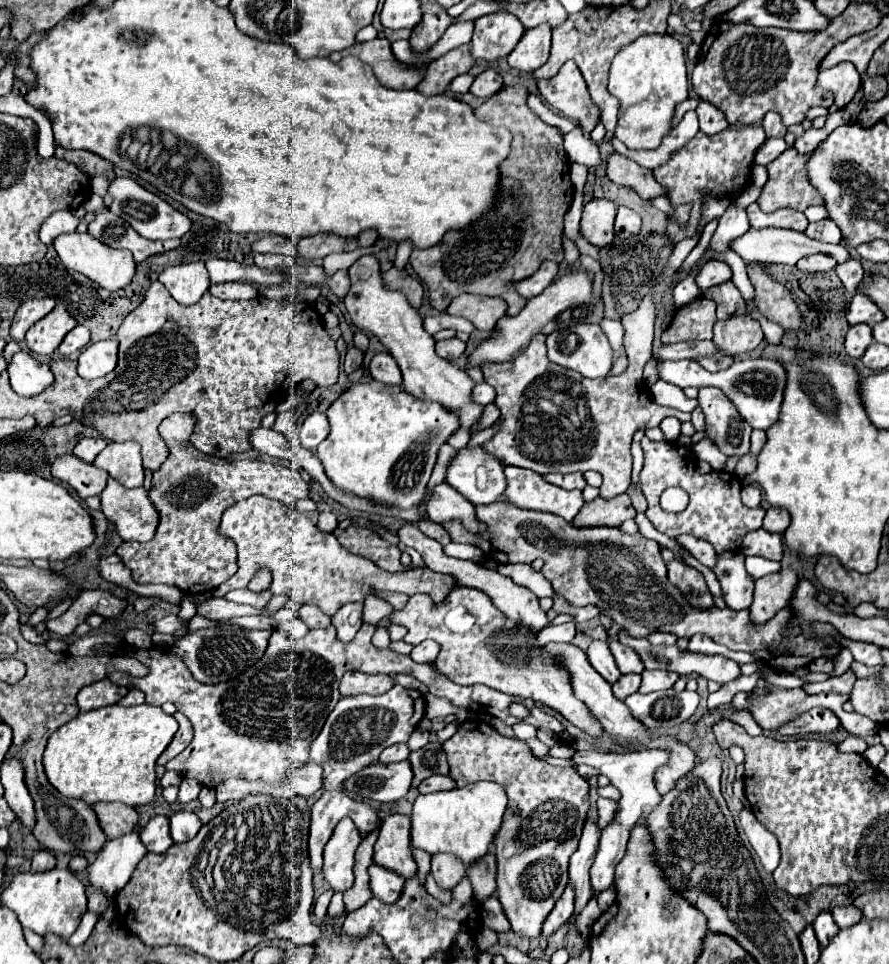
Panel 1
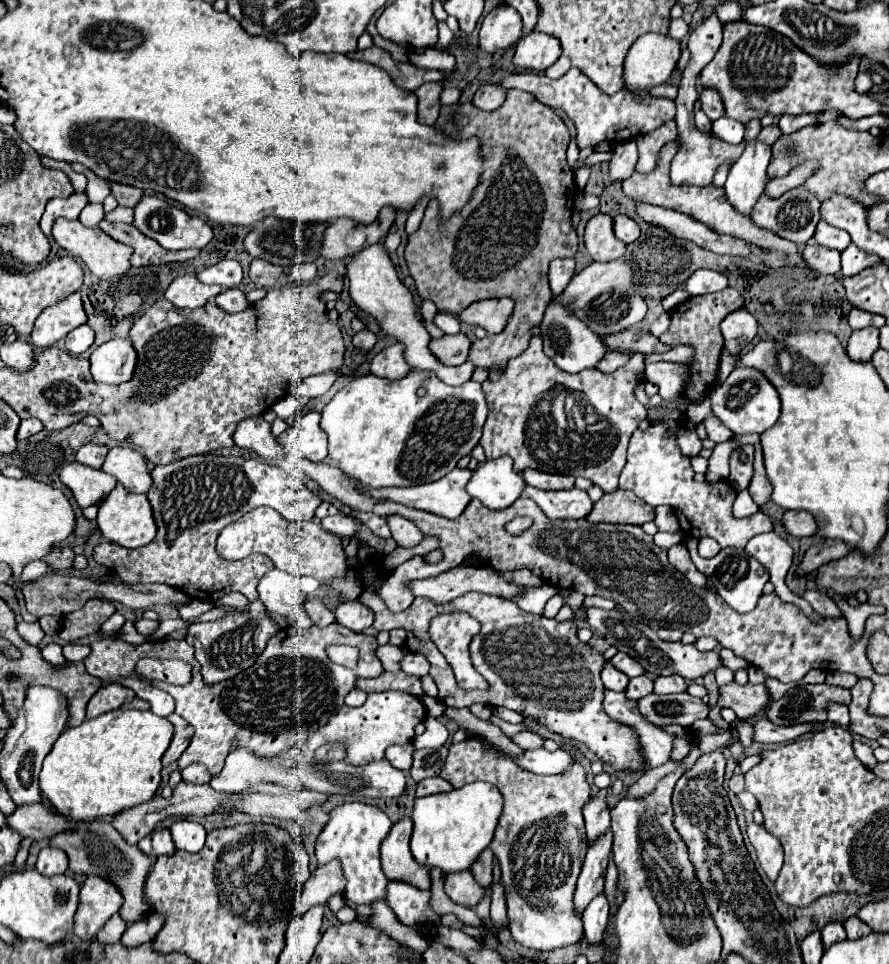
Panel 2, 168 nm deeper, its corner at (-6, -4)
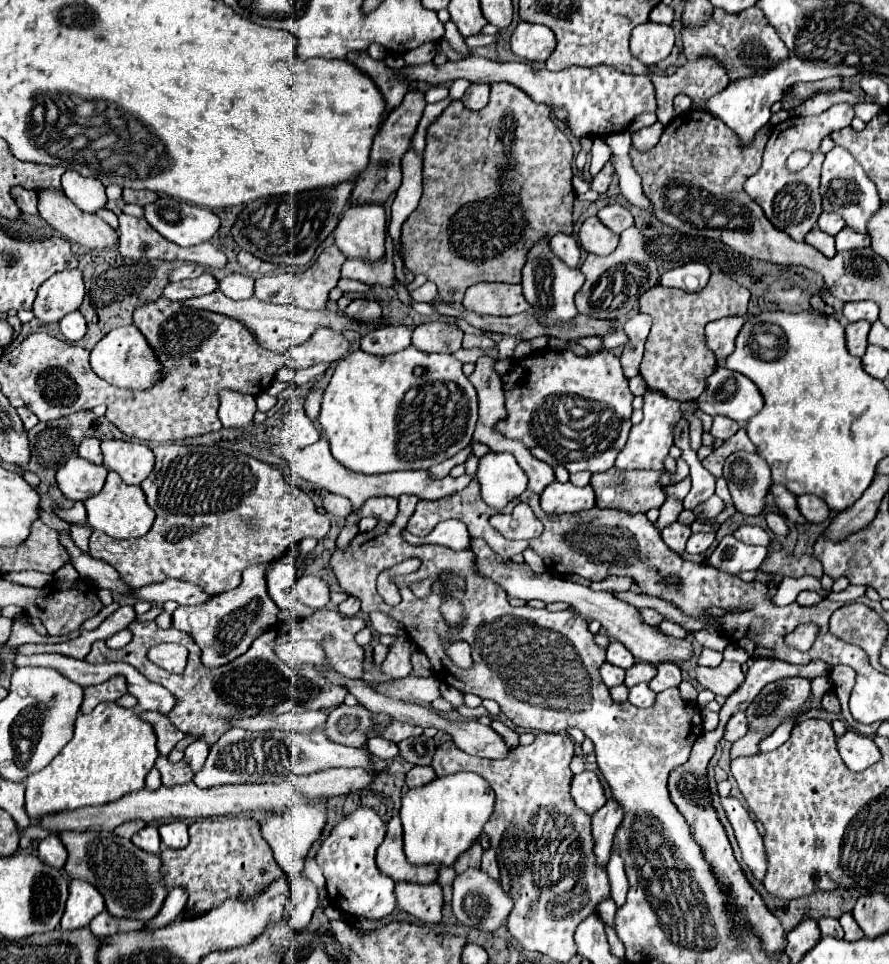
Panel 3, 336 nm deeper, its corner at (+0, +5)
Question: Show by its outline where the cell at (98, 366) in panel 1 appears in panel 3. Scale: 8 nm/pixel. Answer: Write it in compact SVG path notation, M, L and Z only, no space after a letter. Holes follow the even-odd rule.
M134 325L116 327L108 335L104 335L90 353L90 365L98 377L122 389L146 389L152 387L160 377L160 363L154 351L148 347L144 335L134 329Z

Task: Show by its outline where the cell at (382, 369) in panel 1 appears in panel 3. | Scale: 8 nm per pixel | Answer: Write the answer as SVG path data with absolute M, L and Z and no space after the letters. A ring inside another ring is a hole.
M386 325L382 329L376 329L372 333L368 333L362 343L360 349L372 355L390 355L390 353L398 353L402 349L406 349L410 345L410 337L412 331L404 325Z

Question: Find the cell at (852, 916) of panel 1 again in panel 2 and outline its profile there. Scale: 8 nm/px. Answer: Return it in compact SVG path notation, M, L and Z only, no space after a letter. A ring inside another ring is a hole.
M856 916L848 918L848 920L844 922L844 928L846 928L846 934L848 934L850 940L858 940L858 938L868 936L868 934L872 932L870 926L866 926L866 924L864 924L860 918L856 918Z

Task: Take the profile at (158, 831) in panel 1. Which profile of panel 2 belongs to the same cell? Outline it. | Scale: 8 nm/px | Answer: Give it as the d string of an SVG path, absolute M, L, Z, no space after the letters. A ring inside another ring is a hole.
M154 830L152 834L148 834L146 838L142 838L138 842L138 848L148 856L162 856L162 854L170 856L176 852L172 836L168 830Z

